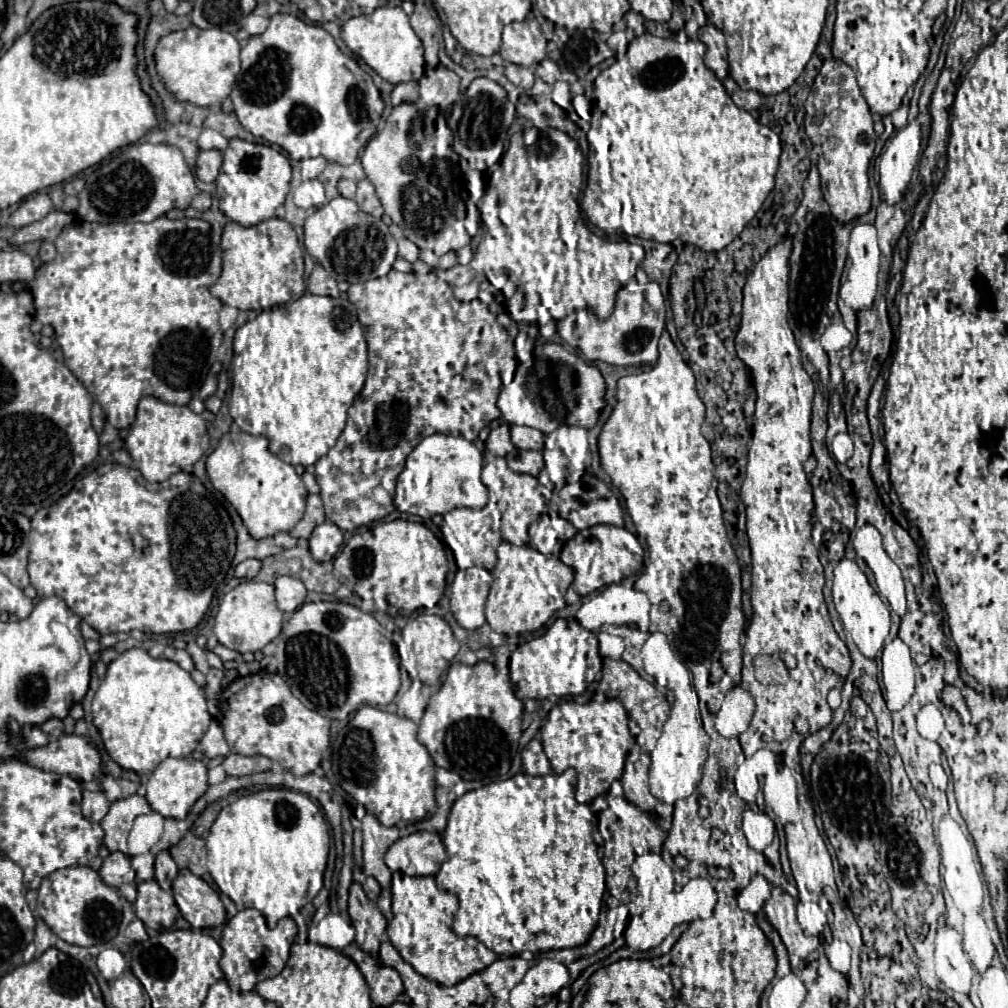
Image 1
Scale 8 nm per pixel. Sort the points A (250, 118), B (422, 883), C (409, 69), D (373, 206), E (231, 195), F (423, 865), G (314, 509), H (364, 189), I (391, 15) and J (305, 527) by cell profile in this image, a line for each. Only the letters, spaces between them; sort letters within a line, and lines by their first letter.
A
B
C I
D H
E
F
G J

